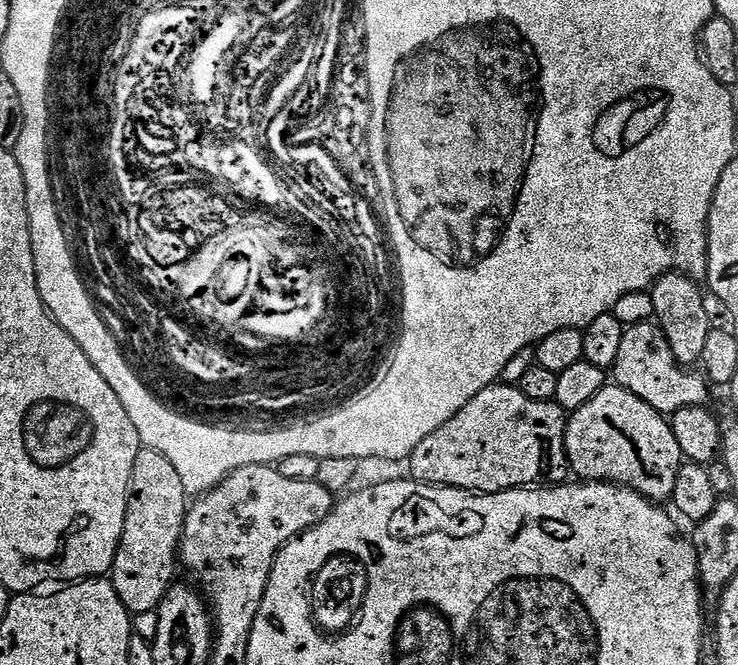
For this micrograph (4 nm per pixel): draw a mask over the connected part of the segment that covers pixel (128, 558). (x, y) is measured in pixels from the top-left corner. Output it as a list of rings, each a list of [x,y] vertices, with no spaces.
[[[141,447],[130,478],[126,526],[110,573],[114,590],[129,613],[157,611],[164,595],[173,587],[184,518],[189,507],[190,497],[184,491],[182,478],[178,478],[178,470],[174,470],[170,458],[152,448]]]

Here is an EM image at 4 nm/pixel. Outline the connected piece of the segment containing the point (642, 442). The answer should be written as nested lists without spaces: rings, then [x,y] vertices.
[[[605,386],[586,406],[569,415],[564,445],[569,469],[581,481],[633,488],[653,502],[671,501],[676,475],[685,463],[665,413],[619,386]]]

